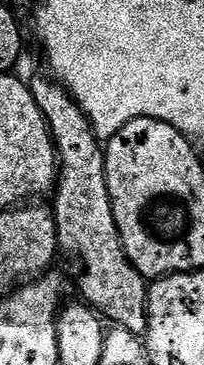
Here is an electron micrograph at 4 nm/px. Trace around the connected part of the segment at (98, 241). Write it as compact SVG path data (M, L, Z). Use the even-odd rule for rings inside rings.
M53 77L38 78L29 83L32 96L40 108L50 129L50 139L54 142L54 150L58 154L58 184L53 191L52 209L56 228L58 229L58 249L63 255L74 257L74 270L78 273L78 290L81 301L98 311L107 323L119 329L132 332L143 337L147 330L146 309L148 308L147 279L128 260L124 252L124 244L120 240L120 232L116 228L116 216L112 212L112 200L108 192L106 179L106 152L98 134L92 128L88 116L80 108L80 104L67 91L61 82Z

